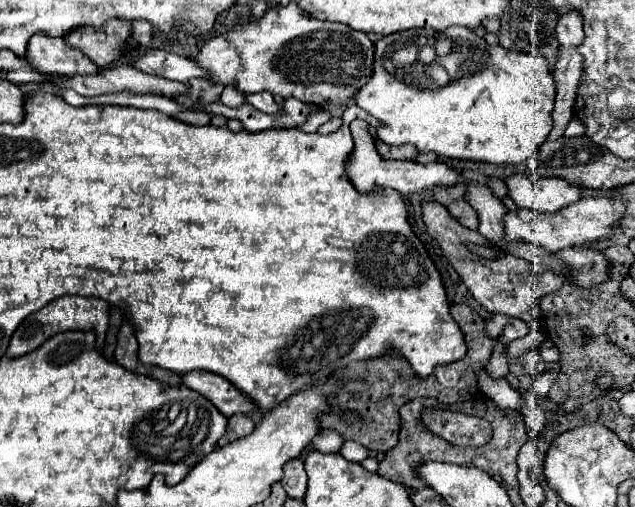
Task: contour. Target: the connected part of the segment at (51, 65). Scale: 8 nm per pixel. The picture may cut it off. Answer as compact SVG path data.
M34 35L26 59L48 75L94 75L98 71L78 49L68 47L64 39L50 39L50 35Z

